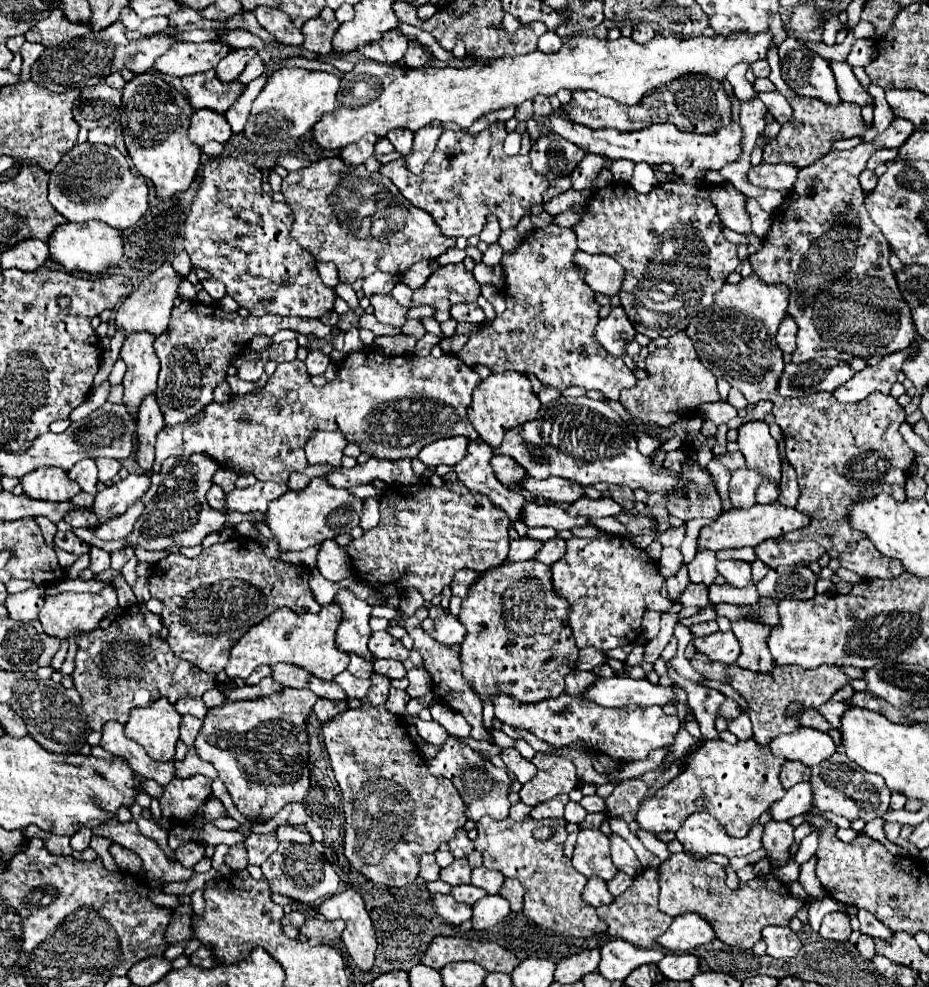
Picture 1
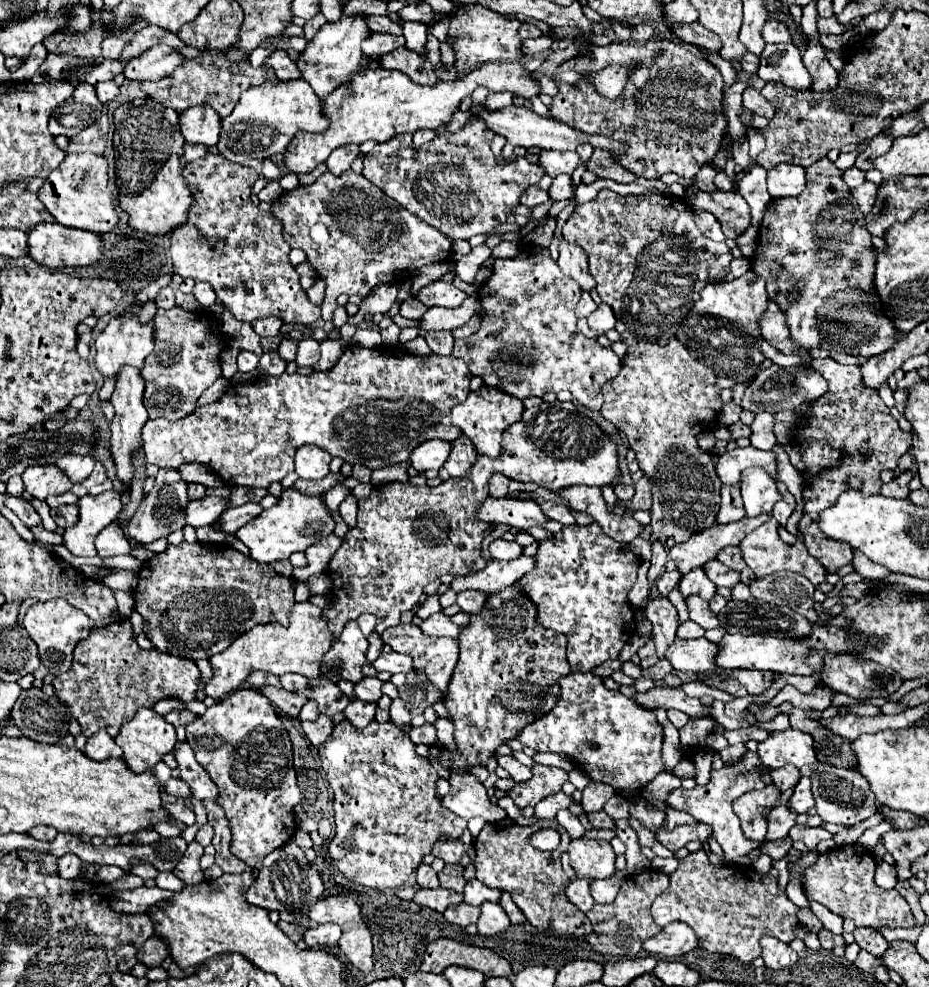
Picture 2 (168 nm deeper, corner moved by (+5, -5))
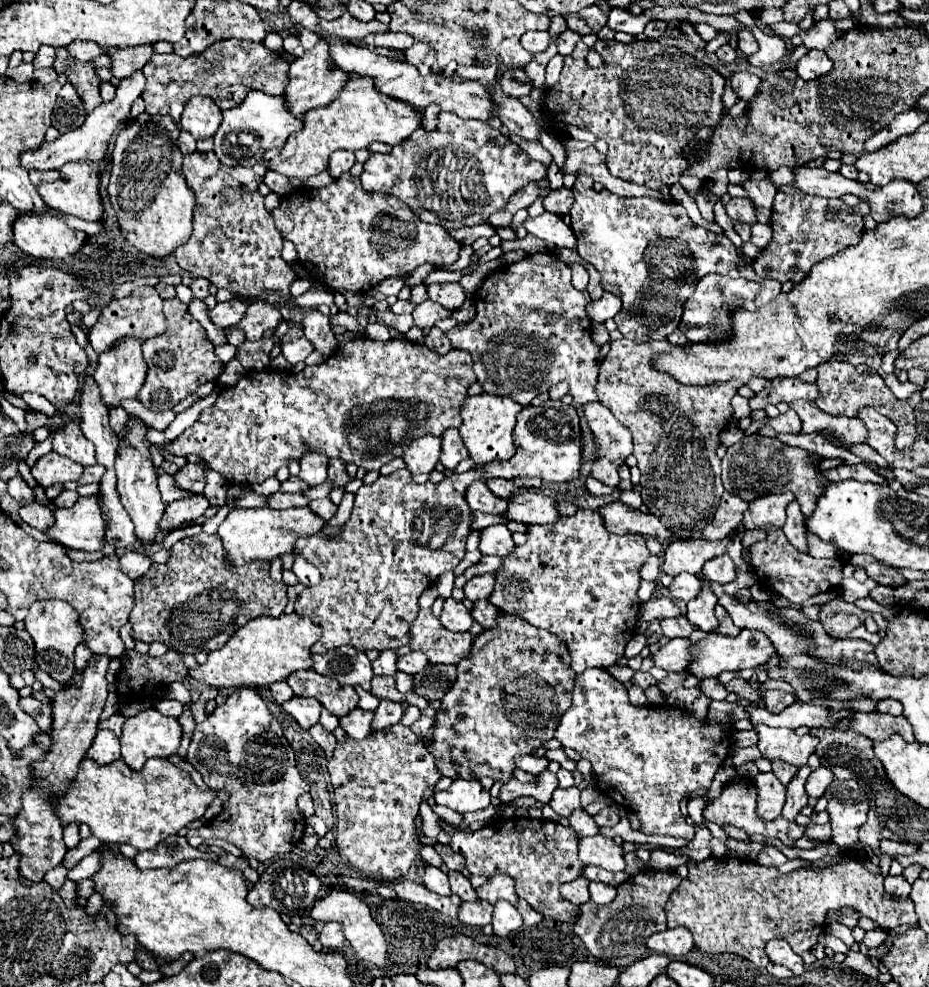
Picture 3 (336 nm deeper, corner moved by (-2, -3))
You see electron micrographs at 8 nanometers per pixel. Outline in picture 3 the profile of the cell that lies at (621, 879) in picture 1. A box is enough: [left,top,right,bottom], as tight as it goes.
[589,883,617,905]

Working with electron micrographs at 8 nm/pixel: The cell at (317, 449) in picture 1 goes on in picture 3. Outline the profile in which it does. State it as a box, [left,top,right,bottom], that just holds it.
[299,453,327,487]

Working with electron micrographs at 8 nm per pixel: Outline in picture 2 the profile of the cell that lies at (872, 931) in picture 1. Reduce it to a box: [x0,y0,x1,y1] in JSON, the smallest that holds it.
[854,927,888,955]

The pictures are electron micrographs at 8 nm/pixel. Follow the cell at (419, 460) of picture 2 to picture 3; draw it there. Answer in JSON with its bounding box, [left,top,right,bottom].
[401,435,441,475]

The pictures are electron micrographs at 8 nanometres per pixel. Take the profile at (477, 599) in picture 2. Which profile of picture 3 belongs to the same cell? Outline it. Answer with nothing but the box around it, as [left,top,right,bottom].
[473,599,499,629]

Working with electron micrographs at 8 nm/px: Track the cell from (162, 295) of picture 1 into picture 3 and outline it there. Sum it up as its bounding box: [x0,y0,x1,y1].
[95,337,147,409]

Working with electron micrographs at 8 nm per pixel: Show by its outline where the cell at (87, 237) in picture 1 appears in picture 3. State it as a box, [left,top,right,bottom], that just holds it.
[13,213,87,259]

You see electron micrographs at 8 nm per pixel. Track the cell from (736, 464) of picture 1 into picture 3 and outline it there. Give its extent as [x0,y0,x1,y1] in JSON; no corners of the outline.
[721,433,825,517]

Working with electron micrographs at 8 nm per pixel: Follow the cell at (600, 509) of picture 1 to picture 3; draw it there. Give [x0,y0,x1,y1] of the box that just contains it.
[505,491,559,525]

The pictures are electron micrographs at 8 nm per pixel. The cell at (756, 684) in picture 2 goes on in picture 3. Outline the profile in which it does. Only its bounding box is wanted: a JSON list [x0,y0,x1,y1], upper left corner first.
[763,691,795,713]

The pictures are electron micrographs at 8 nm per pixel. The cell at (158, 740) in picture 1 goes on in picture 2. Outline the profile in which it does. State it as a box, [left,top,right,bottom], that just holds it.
[116,709,176,773]

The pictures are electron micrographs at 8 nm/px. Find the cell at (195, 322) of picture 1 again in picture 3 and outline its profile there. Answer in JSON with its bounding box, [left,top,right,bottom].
[139,297,223,411]

